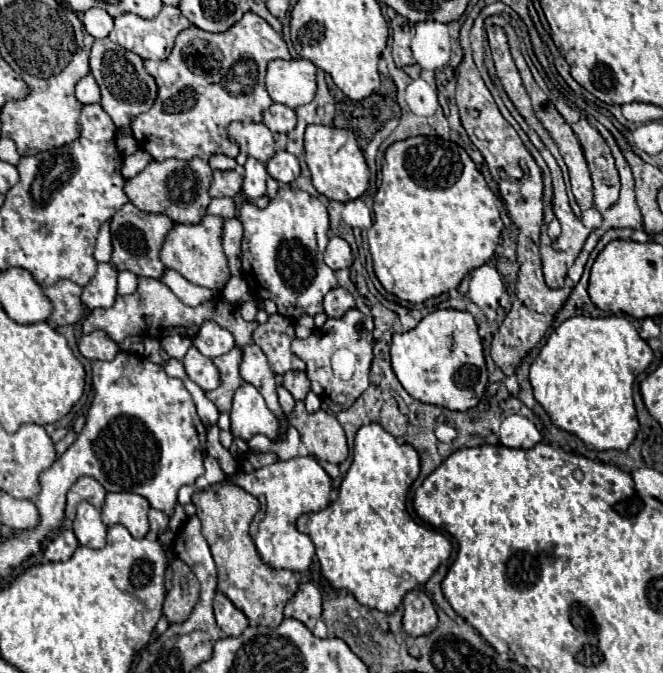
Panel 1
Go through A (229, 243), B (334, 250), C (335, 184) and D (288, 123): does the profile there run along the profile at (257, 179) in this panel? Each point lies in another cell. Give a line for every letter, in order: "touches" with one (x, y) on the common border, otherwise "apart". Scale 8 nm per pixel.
A: apart
B: apart
C: apart
D: apart

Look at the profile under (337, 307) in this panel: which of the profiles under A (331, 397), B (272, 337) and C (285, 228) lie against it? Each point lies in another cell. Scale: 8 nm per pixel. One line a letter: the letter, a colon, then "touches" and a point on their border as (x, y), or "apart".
A: touches (342, 316)
B: apart
C: touches (325, 295)

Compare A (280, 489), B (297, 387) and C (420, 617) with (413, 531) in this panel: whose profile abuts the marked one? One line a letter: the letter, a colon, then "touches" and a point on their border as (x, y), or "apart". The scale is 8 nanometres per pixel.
A: touches (304, 532)
B: apart
C: touches (409, 591)

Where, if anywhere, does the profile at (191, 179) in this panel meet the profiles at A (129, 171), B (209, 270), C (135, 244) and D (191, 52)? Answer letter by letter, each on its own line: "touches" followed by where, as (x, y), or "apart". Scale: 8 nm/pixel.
A: touches (140, 171)
B: touches (191, 223)
C: touches (151, 212)
D: touches (181, 159)

